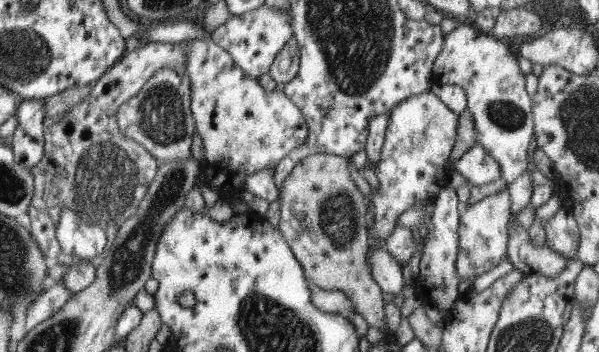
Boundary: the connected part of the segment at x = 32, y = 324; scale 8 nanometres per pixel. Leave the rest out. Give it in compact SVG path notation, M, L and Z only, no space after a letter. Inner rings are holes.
M64 282L52 286L50 289L38 294L35 304L28 307L25 330L33 330L39 322L52 318L74 294L64 285Z

